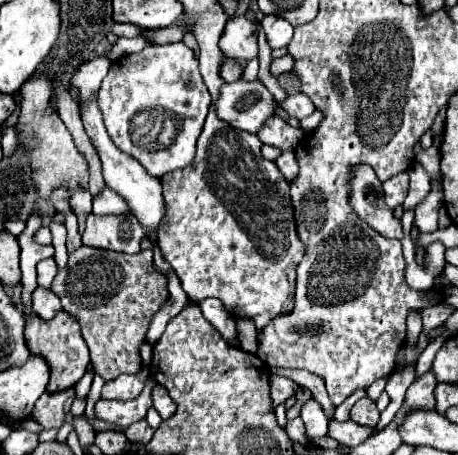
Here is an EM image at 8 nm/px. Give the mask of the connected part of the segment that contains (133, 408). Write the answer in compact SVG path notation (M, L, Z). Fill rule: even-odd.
M148 378L144 390L140 392L140 398L134 400L98 400L96 402L96 418L106 422L118 422L122 426L130 426L134 422L140 422L146 418L148 408L152 408L152 390L156 382L154 378Z

